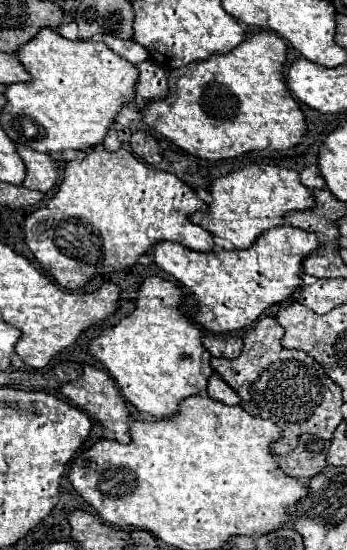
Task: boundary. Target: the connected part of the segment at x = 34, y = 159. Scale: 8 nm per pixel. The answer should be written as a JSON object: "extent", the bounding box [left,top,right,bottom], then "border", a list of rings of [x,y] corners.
{"extent":[17,146,59,192],"border":[[[17,146],[17,152],[25,162],[25,170],[27,170],[23,186],[31,190],[41,190],[41,192],[51,190],[59,178],[55,160],[49,154],[41,154],[25,146]]]}

